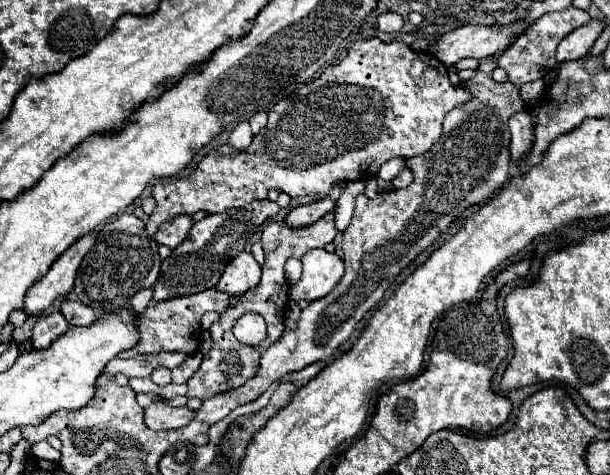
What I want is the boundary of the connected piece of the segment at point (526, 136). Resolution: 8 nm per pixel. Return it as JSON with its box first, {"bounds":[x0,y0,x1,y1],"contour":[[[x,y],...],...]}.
{"bounds":[509,110,533,164],"contour":[[[523,110],[515,114],[509,120],[509,130],[511,130],[511,160],[517,164],[533,146],[533,116],[529,110]]]}

